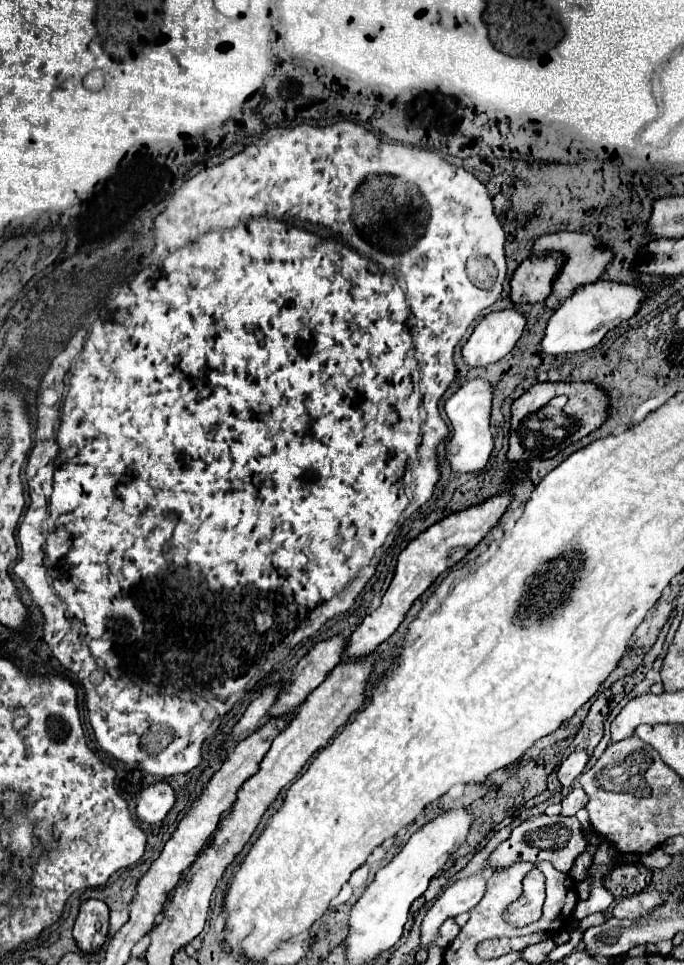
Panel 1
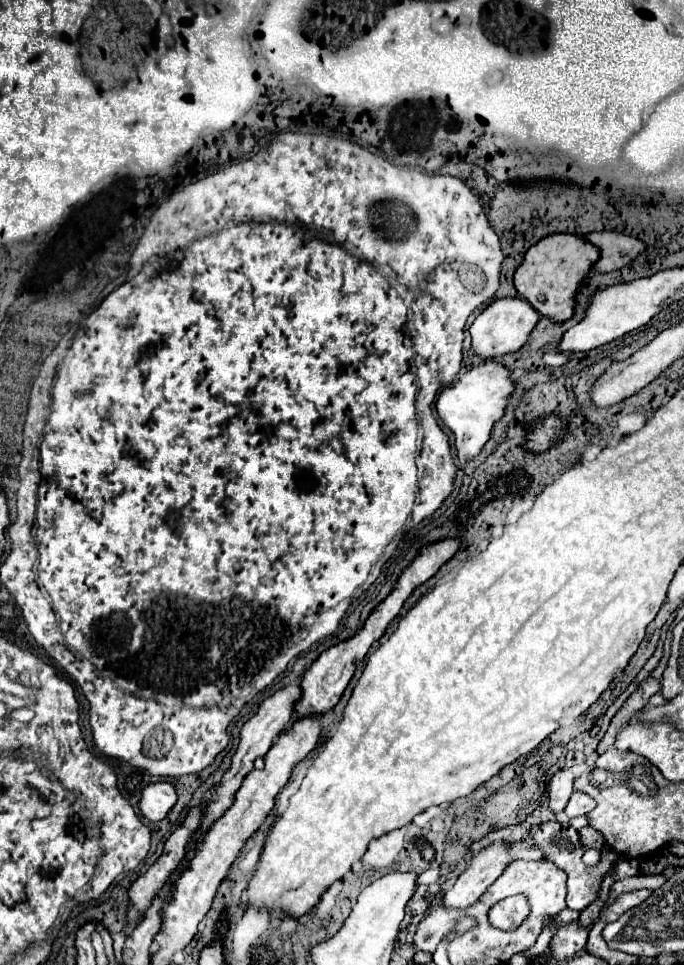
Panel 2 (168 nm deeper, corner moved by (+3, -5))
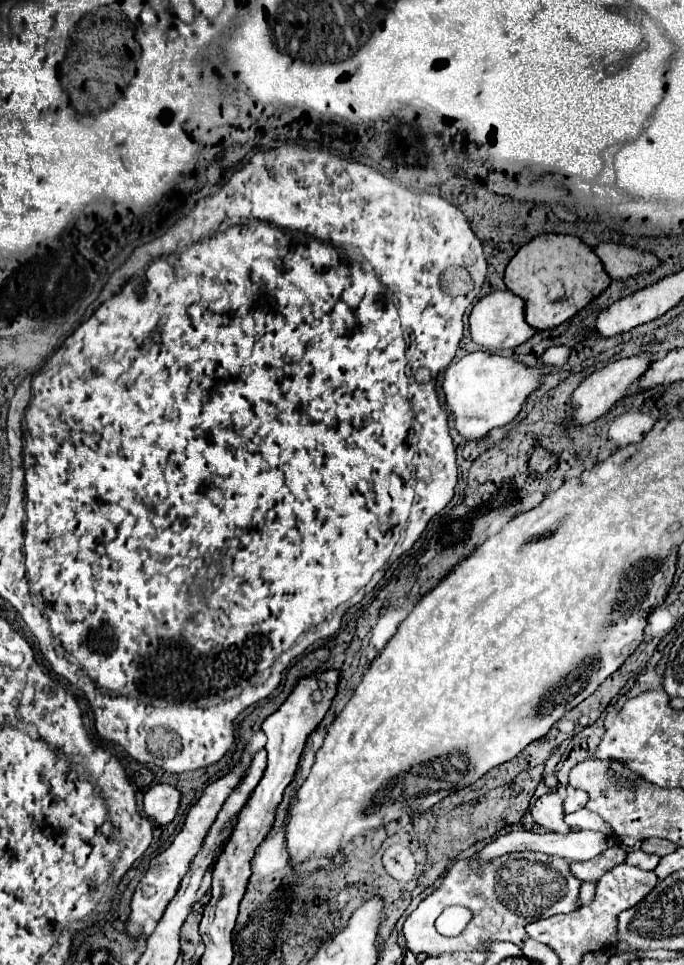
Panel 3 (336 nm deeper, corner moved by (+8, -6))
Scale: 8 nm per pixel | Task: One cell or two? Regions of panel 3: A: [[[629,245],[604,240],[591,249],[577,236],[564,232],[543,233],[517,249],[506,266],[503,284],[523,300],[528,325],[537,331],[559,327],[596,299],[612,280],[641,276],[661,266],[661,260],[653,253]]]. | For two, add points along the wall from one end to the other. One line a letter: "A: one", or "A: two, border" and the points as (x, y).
A: two, border (593, 249), (605, 272), (613, 279)

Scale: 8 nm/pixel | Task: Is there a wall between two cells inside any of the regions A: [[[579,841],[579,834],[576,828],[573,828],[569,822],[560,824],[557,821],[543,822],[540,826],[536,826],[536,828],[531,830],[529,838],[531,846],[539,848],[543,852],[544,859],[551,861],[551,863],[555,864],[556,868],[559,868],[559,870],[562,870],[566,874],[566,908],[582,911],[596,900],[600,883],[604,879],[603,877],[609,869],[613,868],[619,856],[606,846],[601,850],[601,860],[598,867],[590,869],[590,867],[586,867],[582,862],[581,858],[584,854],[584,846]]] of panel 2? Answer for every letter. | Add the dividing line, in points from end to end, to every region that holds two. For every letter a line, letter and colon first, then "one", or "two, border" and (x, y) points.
A: one

